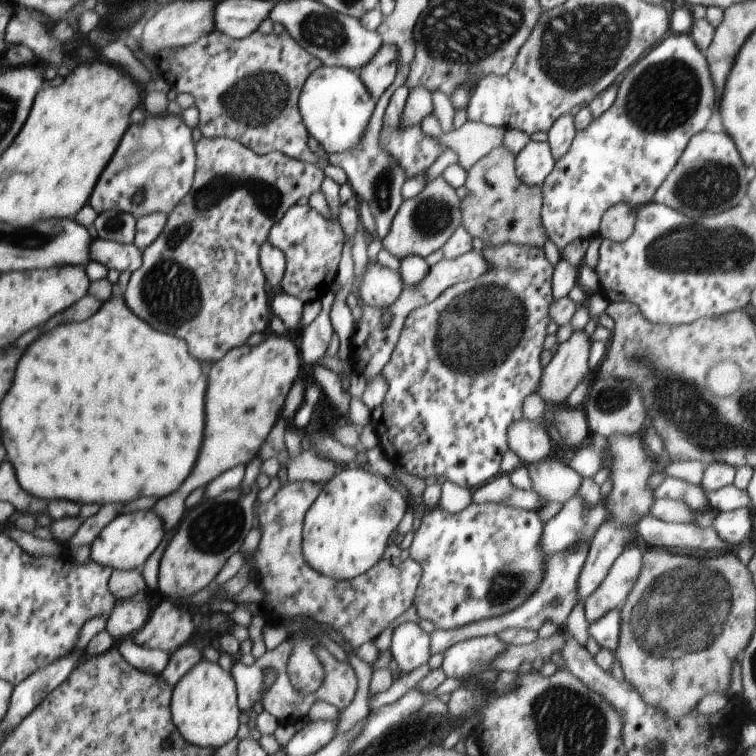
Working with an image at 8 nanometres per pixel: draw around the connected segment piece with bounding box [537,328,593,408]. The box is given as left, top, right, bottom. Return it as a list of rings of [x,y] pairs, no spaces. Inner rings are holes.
[[[583,328],[573,330],[567,340],[553,349],[543,378],[539,380],[539,396],[543,402],[551,402],[555,407],[564,406],[564,401],[589,372],[591,336],[586,336]]]

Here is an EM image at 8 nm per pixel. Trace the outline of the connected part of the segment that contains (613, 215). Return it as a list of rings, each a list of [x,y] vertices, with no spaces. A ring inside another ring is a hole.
[[[619,202],[603,212],[598,231],[603,239],[621,242],[631,236],[634,231],[635,219],[637,218],[637,209],[631,208],[625,202]]]

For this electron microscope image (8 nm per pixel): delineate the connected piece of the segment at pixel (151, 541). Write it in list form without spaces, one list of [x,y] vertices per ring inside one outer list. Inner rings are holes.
[[[151,510],[143,512],[121,513],[111,524],[108,524],[101,534],[90,545],[89,558],[99,564],[117,570],[141,569],[143,564],[151,558],[151,554],[163,544],[167,536],[163,518]]]

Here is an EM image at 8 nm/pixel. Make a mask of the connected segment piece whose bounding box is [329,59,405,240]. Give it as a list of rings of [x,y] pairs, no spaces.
[[[397,59],[397,68],[395,78],[389,85],[389,88],[379,96],[377,104],[375,104],[375,110],[371,112],[371,118],[367,122],[367,128],[363,132],[363,138],[361,142],[351,148],[351,150],[341,150],[341,154],[329,153],[329,165],[335,165],[340,168],[347,177],[347,183],[349,183],[352,189],[353,195],[359,199],[364,200],[369,208],[369,214],[373,216],[373,224],[375,224],[375,236],[379,240],[383,240],[389,232],[392,218],[397,212],[397,208],[403,199],[399,191],[401,186],[405,182],[405,172],[399,168],[399,164],[385,152],[381,150],[379,146],[379,130],[381,130],[381,118],[383,118],[383,112],[385,112],[385,106],[387,106],[387,100],[389,100],[389,93],[393,90],[397,90],[399,86],[403,85],[403,74],[401,74],[401,62]]]

